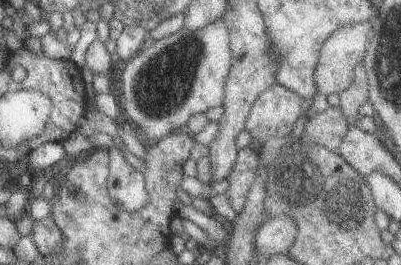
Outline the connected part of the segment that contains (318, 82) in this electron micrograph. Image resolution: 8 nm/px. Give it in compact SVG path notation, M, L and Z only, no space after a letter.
M371 20L360 23L347 23L339 25L321 45L318 52L317 63L313 71L313 82L316 92L325 96L329 94L339 94L349 88L352 84L354 70L361 64L367 41L369 41L369 31L371 31Z

